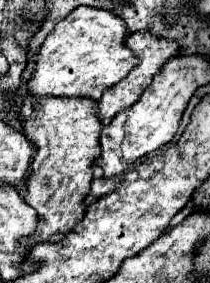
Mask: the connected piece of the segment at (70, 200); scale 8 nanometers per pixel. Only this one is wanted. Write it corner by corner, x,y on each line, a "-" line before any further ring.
27,94
21,102
19,118
23,122
23,134
31,140
37,138
37,160
33,162
33,172
29,176
29,186
25,192
25,202
33,206
39,212
39,224
33,236
23,240
27,246
35,246
39,242
49,242
49,240
59,240
63,238
85,214
85,204
83,200
87,198
91,190
91,180
93,180
93,164
99,158
101,146
99,146
99,136
101,136
101,120
97,118
97,102
91,98
55,98
55,96
31,96

